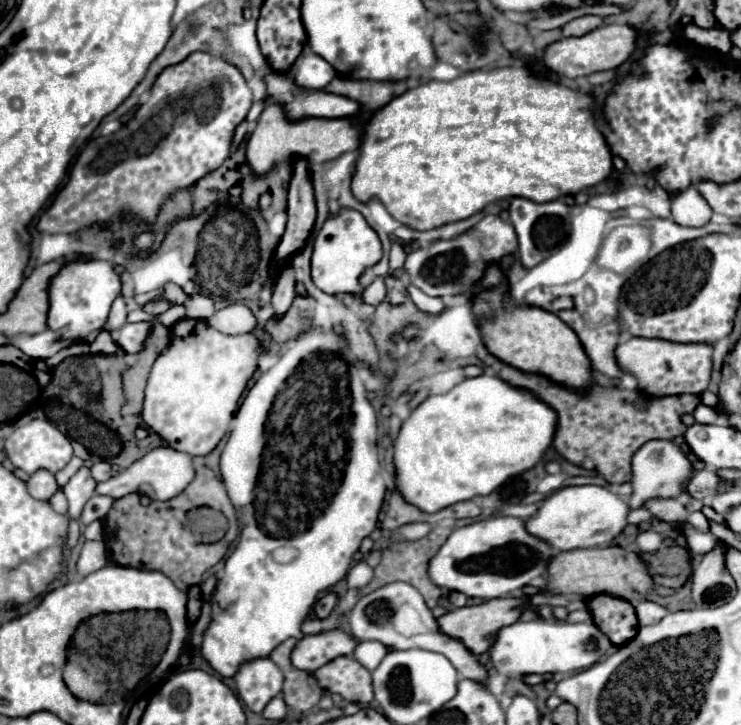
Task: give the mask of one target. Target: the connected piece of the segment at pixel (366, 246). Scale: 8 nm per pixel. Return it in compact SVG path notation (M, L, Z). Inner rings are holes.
M340 209L336 215L330 215L324 221L324 227L318 231L314 239L312 253L312 281L324 293L340 295L350 293L354 301L362 301L364 287L360 285L360 275L374 267L382 259L382 243L376 231L366 223L364 215L356 209Z

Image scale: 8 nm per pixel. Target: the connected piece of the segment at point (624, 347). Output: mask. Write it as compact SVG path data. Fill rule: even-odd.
M630 337L616 347L616 359L622 369L638 377L638 389L648 395L680 395L702 393L712 377L712 343L668 343L664 339L636 339Z

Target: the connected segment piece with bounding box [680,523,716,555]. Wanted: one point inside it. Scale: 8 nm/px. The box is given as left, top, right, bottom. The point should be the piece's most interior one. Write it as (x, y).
(699, 543)

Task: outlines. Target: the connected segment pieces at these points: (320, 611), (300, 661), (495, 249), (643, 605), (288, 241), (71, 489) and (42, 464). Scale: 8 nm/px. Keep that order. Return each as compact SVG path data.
M326 593L322 599L318 599L316 605L314 605L316 617L320 617L320 619L328 617L332 613L332 609L336 607L336 601L338 601L338 595L336 593Z
M340 629L320 635L306 635L292 651L292 663L304 671L316 671L338 655L352 655L356 643L356 639Z
M486 215L474 229L468 233L450 239L436 241L428 247L420 247L406 257L404 269L410 277L410 283L422 289L426 295L444 297L444 295L460 295L464 291L474 289L474 285L484 275L488 263L502 259L504 255L516 253L516 231L512 231L512 223L502 221L498 215Z
M640 601L636 605L636 615L638 615L640 625L652 625L652 623L658 623L660 619L664 619L668 615L668 609L658 603L652 603L652 601Z
M296 159L292 163L292 181L288 191L288 225L282 243L276 251L276 263L288 261L296 251L300 251L312 231L316 219L316 203L312 193L312 173L306 159Z
M82 467L64 487L64 495L68 499L68 519L78 519L82 513L82 507L88 503L88 499L94 495L96 481L92 479L92 473L88 467Z
M32 419L28 425L18 427L8 439L6 439L6 447L4 447L8 459L14 463L14 467L26 471L28 475L32 475L38 469L46 469L50 473L56 473L60 469L66 467L66 463L72 459L74 451L70 445L70 439L60 433L52 423L42 421L42 419Z

